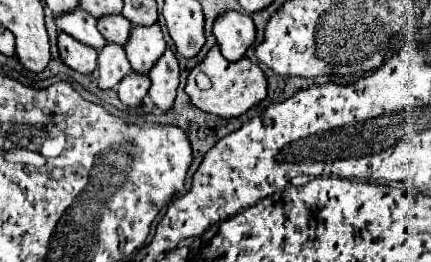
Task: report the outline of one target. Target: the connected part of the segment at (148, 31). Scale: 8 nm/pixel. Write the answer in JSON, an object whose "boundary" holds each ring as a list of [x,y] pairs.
{"boundary":[[[132,26],[130,40],[124,50],[132,70],[136,74],[148,74],[166,50],[160,26]]]}

